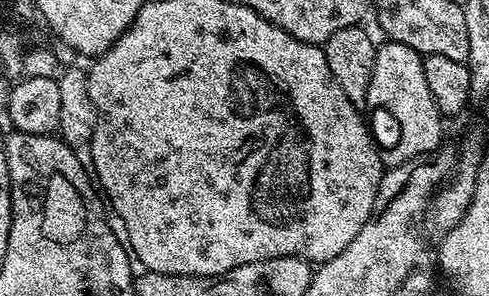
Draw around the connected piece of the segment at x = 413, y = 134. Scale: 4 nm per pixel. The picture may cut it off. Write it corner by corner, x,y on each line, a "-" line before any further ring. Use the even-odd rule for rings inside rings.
387,39
384,40
384,45
380,44
375,50
375,62
373,63
373,75
371,76
371,82
369,83
369,91
367,92
367,105
370,108
380,109
381,112
387,113
389,120
395,124
396,133
392,135
391,142
386,146
385,144
379,150
379,157
384,163
384,166
390,167
392,165
400,165
406,161
411,161
413,158
420,155
426,155
434,153
436,149
440,148
441,142
439,141
443,137
443,124
445,124
444,118
441,116
437,103
433,103
433,95
429,95
429,87
425,84
425,71
423,70
423,57
413,47
405,47
405,43
397,43
396,41

